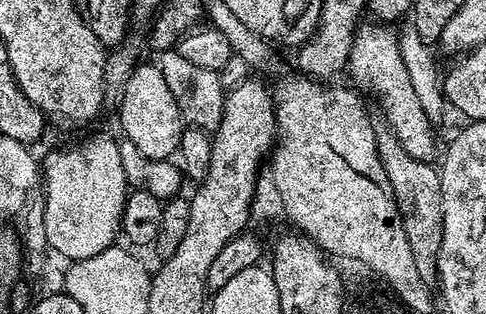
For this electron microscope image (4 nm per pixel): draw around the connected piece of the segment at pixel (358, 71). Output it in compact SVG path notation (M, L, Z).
M386 23L369 24L363 24L354 36L348 74L350 73L351 79L355 81L353 84L359 90L367 89L374 93L379 107L382 108L381 116L392 127L396 139L400 139L400 147L404 147L404 151L408 151L408 155L413 155L416 159L433 162L439 152L438 145L434 142L436 129L430 124L428 115L424 115L424 107L420 107L416 91L412 91L408 70L404 67L404 59L400 57L398 33L390 30L393 28Z

